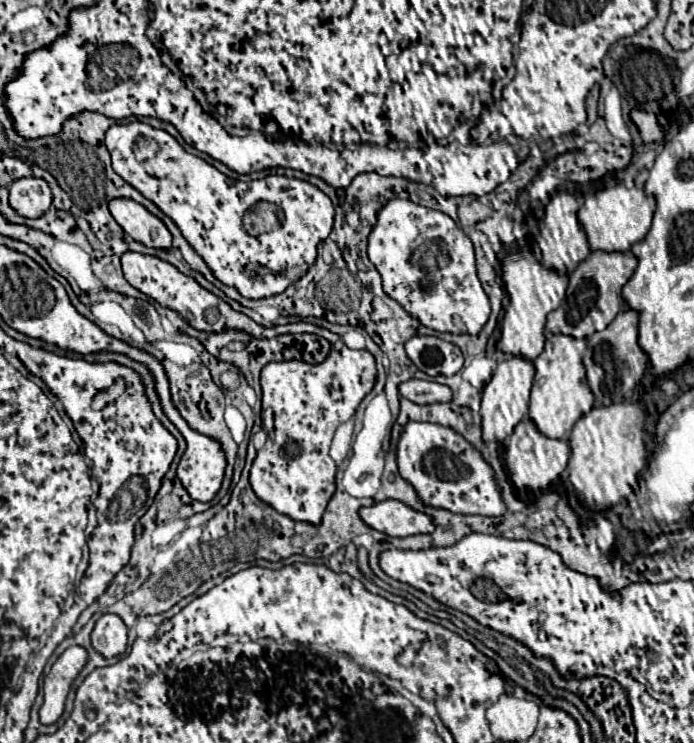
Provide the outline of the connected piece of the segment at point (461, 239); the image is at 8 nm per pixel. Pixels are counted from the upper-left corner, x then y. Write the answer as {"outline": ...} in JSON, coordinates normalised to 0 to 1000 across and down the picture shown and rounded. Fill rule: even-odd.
{"outline":[[[562,269],[545,285],[545,296],[530,318],[530,345],[550,371],[553,393],[571,406],[576,406],[579,415],[597,428],[602,428],[611,439],[625,441],[628,447],[689,450],[703,433],[706,406],[686,369],[683,331],[677,320],[640,285],[611,280],[605,275],[597,275],[594,269]]]}

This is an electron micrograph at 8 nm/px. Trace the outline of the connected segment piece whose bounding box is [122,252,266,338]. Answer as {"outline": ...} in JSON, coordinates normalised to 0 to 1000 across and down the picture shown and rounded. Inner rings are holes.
{"outline":[[[179,339],[176,342],[176,363],[179,363],[182,377],[193,388],[199,388],[210,398],[222,401],[233,412],[254,417],[282,444],[320,447],[326,441],[343,441],[343,444],[354,444],[357,450],[363,450],[369,455],[380,455],[380,444],[383,444],[380,439],[375,439],[366,431],[360,431],[357,425],[334,417],[326,406],[320,406],[314,398],[308,398],[305,393],[291,388],[282,377],[277,377],[277,371],[262,369],[254,358],[248,358],[239,350],[231,350],[231,347],[216,345],[216,342],[202,342],[202,339]]]}

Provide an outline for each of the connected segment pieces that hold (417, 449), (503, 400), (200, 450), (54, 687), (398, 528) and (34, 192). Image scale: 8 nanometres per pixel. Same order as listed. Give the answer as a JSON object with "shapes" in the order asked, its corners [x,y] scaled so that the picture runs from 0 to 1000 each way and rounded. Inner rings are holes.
{"shapes":[[[[588,568],[573,592],[571,619],[576,641],[597,654],[614,681],[654,692],[723,694],[723,689],[729,689],[709,630],[651,576],[622,568]]],[[[746,479],[732,482],[720,487],[709,503],[709,511],[695,525],[695,592],[723,598],[729,590],[738,587],[741,576],[755,565],[761,557],[761,538],[764,538],[764,522],[769,511],[769,493],[761,485],[746,485]]],[[[179,466],[179,476],[184,476],[187,482],[193,482],[193,485],[199,485],[199,487],[205,487],[205,490],[210,490],[210,493],[216,495],[216,501],[219,501],[222,509],[225,509],[225,525],[228,525],[228,530],[231,530],[231,538],[233,538],[233,549],[236,549],[236,555],[242,557],[242,563],[254,571],[254,576],[256,576],[256,579],[262,581],[262,587],[268,590],[271,603],[268,603],[265,614],[262,614],[262,619],[259,619],[259,627],[256,627],[256,643],[259,643],[262,654],[271,659],[271,665],[274,665],[280,673],[303,676],[303,673],[311,668],[311,662],[317,659],[320,646],[323,646],[326,611],[323,611],[320,598],[317,598],[314,592],[303,590],[303,587],[294,587],[294,584],[277,579],[277,576],[271,573],[271,568],[259,560],[259,555],[254,552],[254,546],[251,546],[251,541],[248,541],[248,536],[245,536],[245,514],[242,514],[239,498],[236,498],[236,493],[233,493],[233,487],[231,487],[228,482],[222,482],[222,479],[213,476],[210,471],[187,468],[187,466]]],[[[112,867],[92,875],[92,880],[78,891],[72,907],[63,913],[63,948],[58,953],[61,974],[78,974],[89,964],[95,934],[124,891],[127,878]]],[[[553,673],[530,684],[519,684],[519,697],[524,705],[562,724],[582,724],[625,713],[620,694],[599,689],[573,673]]],[[[32,240],[14,253],[14,277],[37,293],[61,291],[75,275],[75,256],[61,240]]]]}

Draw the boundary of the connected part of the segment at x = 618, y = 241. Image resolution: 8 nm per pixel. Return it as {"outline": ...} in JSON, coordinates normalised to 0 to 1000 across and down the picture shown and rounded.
{"outline":[[[888,248],[882,253],[847,264],[841,277],[833,283],[833,296],[847,318],[847,328],[853,336],[902,339],[908,336],[911,328],[928,323],[939,301],[939,288],[942,288],[942,266],[931,264],[919,253],[905,256],[896,248]]]}

